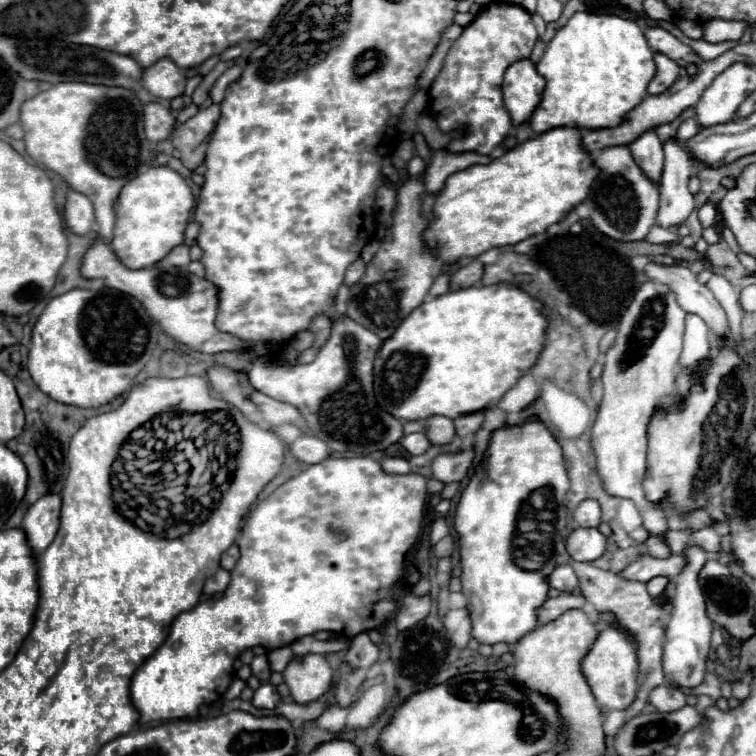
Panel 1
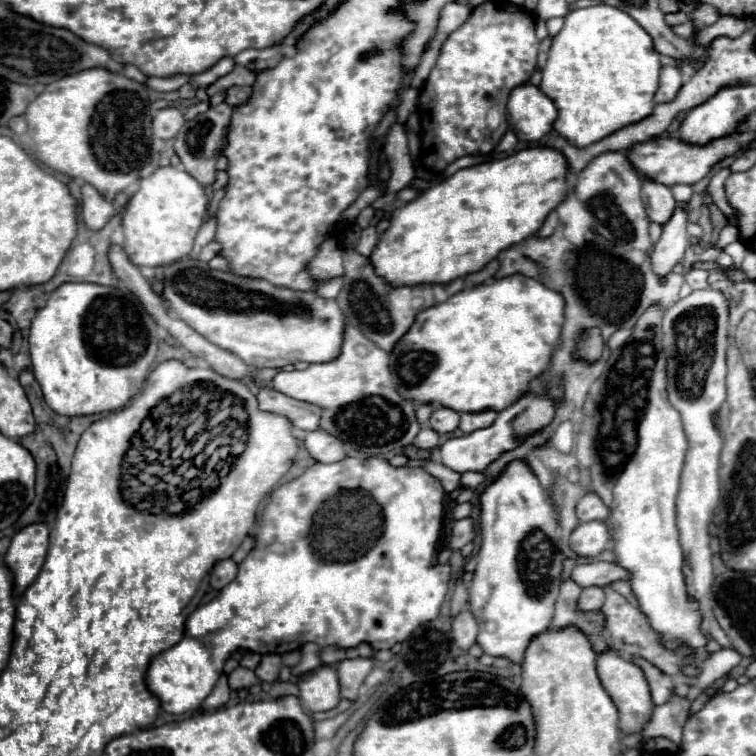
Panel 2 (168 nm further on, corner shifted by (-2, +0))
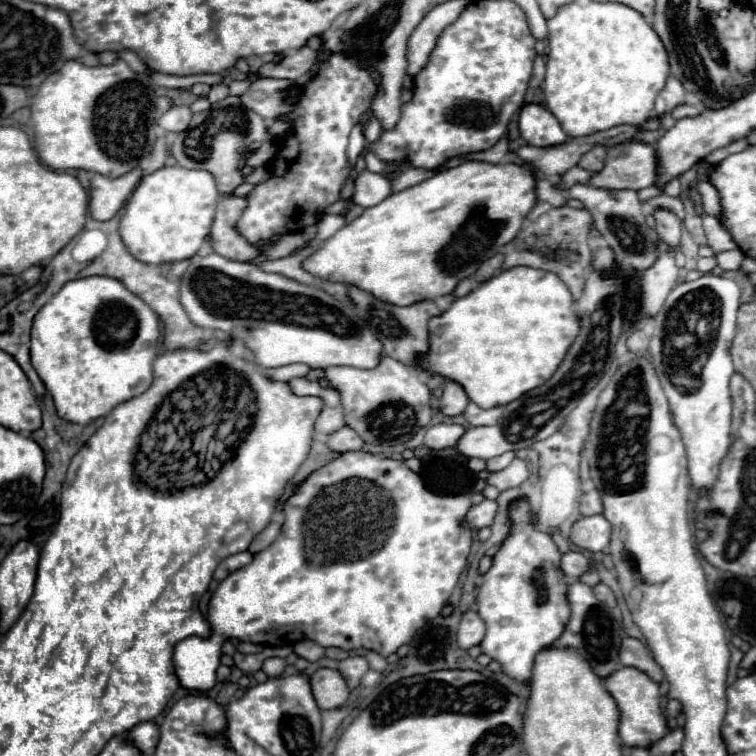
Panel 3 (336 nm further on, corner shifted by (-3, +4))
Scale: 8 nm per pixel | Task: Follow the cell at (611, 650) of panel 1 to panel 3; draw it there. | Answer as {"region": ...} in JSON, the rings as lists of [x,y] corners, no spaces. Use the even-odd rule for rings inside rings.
{"region":[[[619,669],[607,681],[603,683],[605,689],[615,699],[619,711],[621,711],[621,723],[619,723],[619,737],[625,747],[653,747],[659,739],[663,739],[671,729],[667,727],[667,719],[661,709],[661,693],[659,685],[651,681],[645,673],[639,673],[639,669]]]}

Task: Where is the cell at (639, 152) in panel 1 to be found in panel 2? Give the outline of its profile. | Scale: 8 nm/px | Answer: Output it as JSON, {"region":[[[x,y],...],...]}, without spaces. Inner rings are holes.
{"region":[[[652,179],[642,181],[642,199],[644,199],[644,205],[646,205],[648,217],[652,221],[660,223],[660,225],[670,219],[670,213],[676,207],[676,201],[672,197],[670,187],[656,183]]]}

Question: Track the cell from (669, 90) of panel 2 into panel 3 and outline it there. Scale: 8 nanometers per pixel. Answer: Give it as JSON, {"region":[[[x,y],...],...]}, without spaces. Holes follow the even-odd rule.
{"region":[[[669,77],[665,89],[659,93],[659,97],[655,101],[655,115],[671,113],[675,107],[683,105],[685,101],[687,99],[685,99],[683,85],[679,85],[679,81],[675,81],[675,77]]]}

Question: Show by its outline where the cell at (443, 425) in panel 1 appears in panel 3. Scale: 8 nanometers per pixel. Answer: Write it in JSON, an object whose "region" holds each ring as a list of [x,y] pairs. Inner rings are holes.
{"region":[[[449,379],[447,385],[445,385],[445,391],[441,395],[441,411],[445,415],[453,417],[453,415],[463,413],[465,407],[467,407],[467,403],[469,403],[469,397],[467,397],[465,389],[457,381]]]}

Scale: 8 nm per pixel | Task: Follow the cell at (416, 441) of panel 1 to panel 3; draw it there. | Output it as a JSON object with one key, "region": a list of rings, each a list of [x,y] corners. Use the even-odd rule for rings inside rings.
{"region":[[[441,423],[441,425],[431,425],[425,433],[425,445],[429,449],[447,449],[447,447],[455,447],[457,441],[463,437],[465,427],[457,425],[457,423]]]}

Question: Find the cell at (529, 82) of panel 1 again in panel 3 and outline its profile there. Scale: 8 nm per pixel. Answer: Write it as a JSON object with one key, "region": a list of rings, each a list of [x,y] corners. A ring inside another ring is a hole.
{"region":[[[525,105],[519,117],[519,131],[521,137],[533,147],[551,147],[561,145],[569,137],[561,129],[559,121],[541,105]]]}

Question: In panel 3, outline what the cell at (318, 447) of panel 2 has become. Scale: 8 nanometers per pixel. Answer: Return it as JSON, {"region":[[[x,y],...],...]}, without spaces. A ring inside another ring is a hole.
{"region":[[[343,427],[339,433],[333,433],[327,439],[327,447],[333,451],[361,451],[365,447],[365,441],[351,427]]]}

